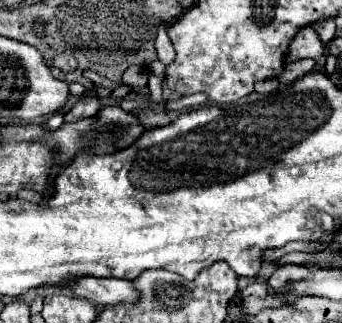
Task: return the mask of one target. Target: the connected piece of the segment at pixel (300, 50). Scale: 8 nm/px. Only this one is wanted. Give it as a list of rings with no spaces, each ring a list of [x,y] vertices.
[[[305,26],[295,34],[293,42],[289,44],[285,62],[295,62],[299,58],[321,58],[323,52],[325,52],[325,46],[321,44],[315,30],[311,26]]]

